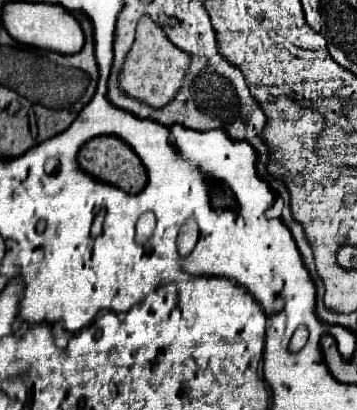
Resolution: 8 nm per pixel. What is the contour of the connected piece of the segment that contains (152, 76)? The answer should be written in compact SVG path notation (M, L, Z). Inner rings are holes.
M144 16L138 22L134 44L122 64L122 72L118 76L118 86L130 98L136 98L152 108L160 108L160 106L166 106L176 96L176 92L180 89L180 84L188 72L188 64L190 64L190 56L184 54L182 50L178 50L172 42L168 42L168 38L160 30L160 26L156 26L148 16ZM164 74L178 74L178 84L164 84Z

